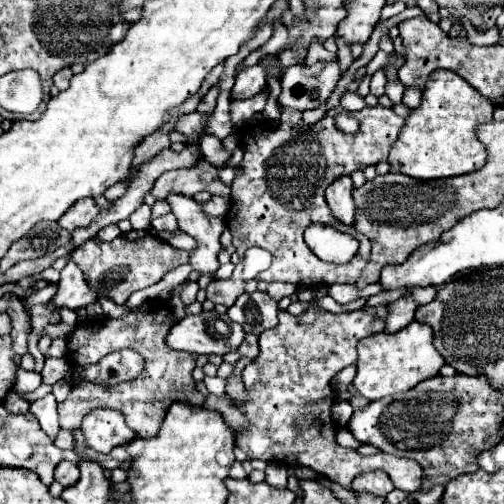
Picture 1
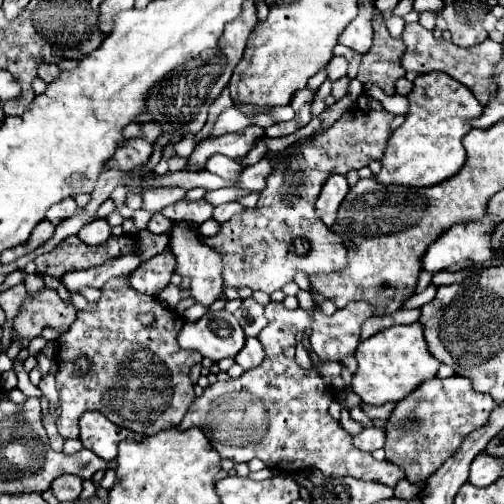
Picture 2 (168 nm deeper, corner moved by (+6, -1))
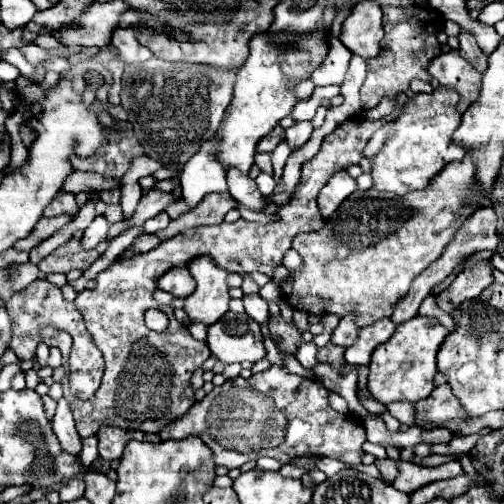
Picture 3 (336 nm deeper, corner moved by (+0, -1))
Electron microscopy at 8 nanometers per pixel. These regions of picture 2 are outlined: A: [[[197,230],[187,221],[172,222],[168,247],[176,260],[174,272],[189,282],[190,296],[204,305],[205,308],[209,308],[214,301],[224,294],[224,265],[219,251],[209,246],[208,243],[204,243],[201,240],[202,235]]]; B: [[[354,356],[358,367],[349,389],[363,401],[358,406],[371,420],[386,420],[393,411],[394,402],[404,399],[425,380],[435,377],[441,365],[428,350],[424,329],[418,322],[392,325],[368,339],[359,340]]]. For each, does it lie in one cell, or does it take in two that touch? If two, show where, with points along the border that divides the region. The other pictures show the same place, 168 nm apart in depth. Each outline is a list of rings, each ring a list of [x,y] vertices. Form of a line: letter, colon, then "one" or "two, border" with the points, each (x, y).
A: one
B: two, border (393, 402), (390, 401), (380, 405), (362, 403)

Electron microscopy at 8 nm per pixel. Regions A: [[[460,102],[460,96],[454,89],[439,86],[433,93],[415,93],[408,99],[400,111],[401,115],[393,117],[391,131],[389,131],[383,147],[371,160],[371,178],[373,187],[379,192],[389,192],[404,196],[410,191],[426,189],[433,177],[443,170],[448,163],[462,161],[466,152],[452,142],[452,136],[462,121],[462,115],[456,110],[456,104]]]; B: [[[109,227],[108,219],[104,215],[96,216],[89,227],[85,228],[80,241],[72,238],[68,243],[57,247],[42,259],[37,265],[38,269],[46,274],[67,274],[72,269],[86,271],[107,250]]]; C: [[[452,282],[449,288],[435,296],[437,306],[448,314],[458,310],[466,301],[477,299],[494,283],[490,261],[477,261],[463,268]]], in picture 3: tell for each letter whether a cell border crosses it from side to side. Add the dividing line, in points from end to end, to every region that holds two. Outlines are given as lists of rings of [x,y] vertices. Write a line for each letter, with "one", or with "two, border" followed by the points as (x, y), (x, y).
A: one
B: two, border (105, 240), (90, 249), (83, 247), (80, 241)
C: one

